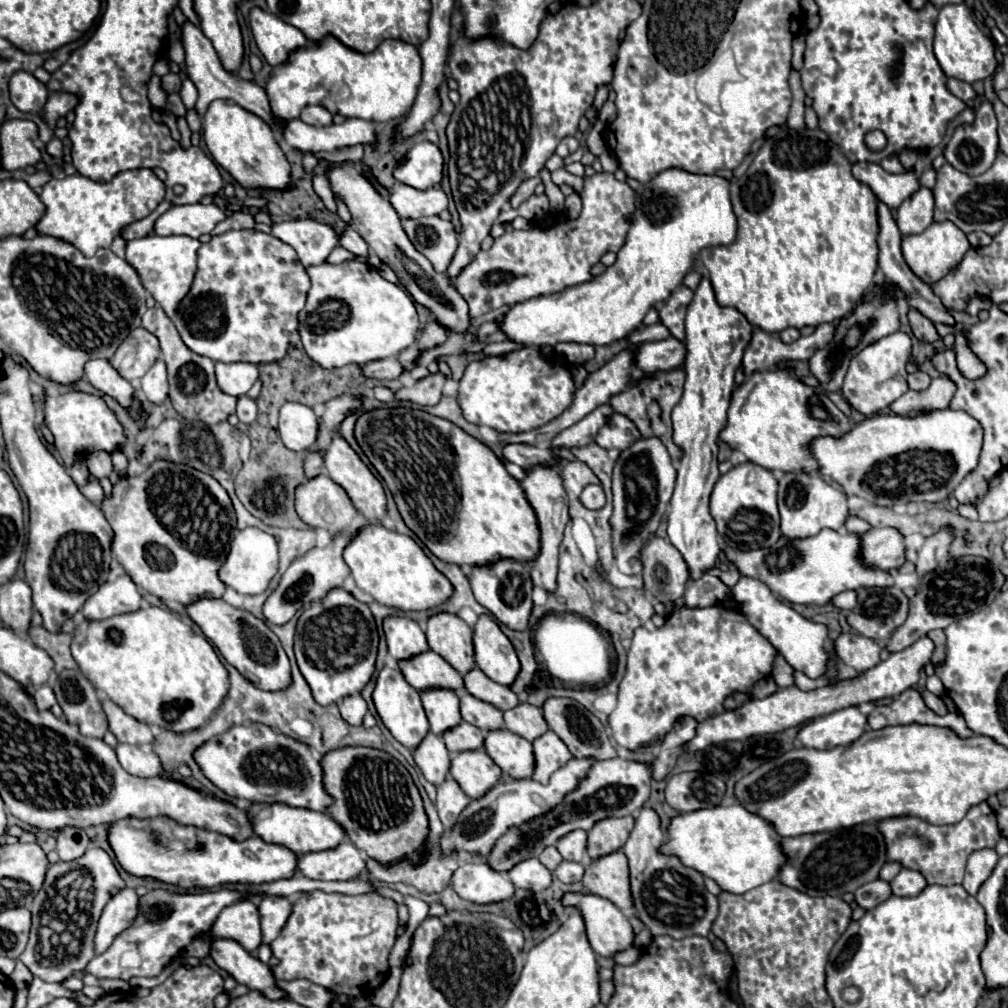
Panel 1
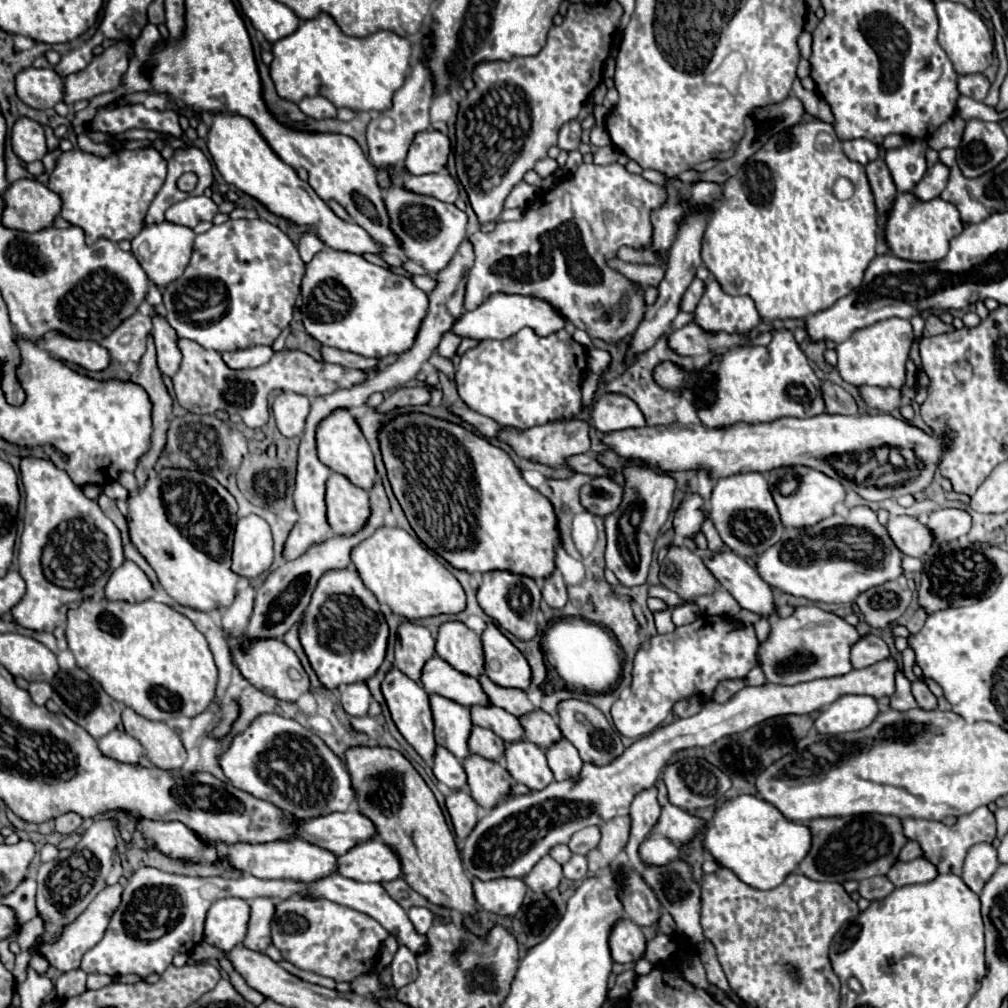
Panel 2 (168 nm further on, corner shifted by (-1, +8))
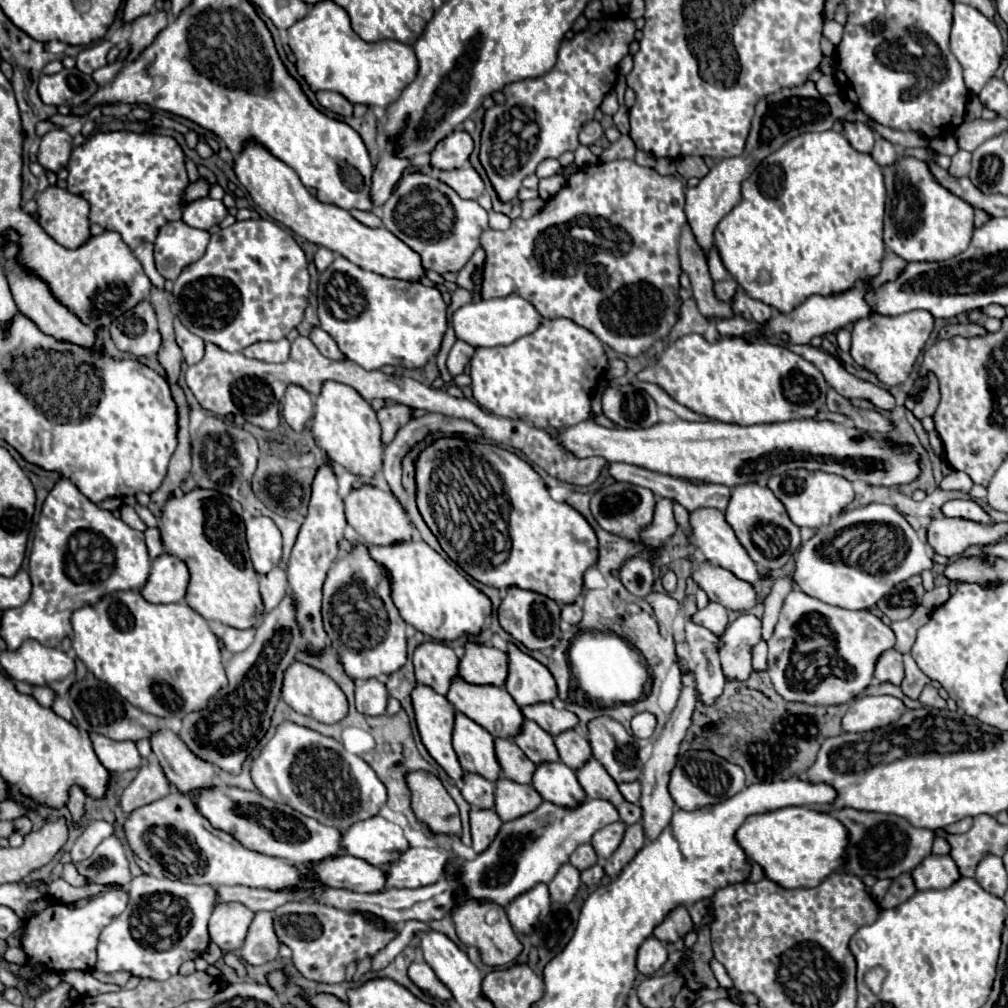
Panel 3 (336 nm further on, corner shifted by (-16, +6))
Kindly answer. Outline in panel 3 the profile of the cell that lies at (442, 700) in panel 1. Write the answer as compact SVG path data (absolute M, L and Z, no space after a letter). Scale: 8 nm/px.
M456 712L452 744L464 772L476 772L492 782L498 780L500 764L494 754L494 738L478 722Z

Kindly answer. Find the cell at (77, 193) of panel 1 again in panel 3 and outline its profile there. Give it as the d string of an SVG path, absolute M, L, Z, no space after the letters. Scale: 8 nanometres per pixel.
M134 132L94 134L82 146L74 148L68 172L68 192L82 196L90 204L90 222L100 224L104 230L118 232L132 250L144 242L154 242L160 226L180 220L182 216L182 192L188 186L188 174L184 152L170 136Z

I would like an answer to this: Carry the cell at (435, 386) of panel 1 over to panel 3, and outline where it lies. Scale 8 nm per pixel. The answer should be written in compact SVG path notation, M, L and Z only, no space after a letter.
M388 404L382 410L376 412L378 414L378 422L382 426L382 442L390 442L396 434L398 428L402 428L412 416L414 416L414 408L404 406L404 404Z

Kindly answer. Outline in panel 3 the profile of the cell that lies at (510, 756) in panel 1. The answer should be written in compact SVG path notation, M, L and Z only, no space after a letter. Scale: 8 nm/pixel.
M560 760L536 766L532 786L544 800L558 806L576 806L586 798L584 790L580 790L574 770Z

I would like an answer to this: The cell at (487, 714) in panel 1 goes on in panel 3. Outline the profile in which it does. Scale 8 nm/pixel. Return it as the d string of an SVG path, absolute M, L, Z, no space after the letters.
M524 720L524 730L520 730L520 734L516 734L512 740L534 764L558 760L552 736L532 720Z

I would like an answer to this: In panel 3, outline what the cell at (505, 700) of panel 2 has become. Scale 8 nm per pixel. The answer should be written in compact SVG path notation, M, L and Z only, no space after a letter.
M536 702L536 706L522 706L522 714L534 720L542 730L556 736L578 724L578 718L568 710L556 710L550 702Z

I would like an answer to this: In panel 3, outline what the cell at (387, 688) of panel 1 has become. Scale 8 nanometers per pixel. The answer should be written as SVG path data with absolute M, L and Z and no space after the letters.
M418 684L412 692L410 692L410 698L412 698L412 708L414 708L414 718L416 718L416 726L418 726L418 732L420 732L420 738L422 738L422 744L426 746L426 750L430 752L430 756L446 770L446 774L452 778L452 780L460 780L464 770L460 770L460 764L456 762L456 754L452 750L452 728L454 728L454 706L448 702L446 696L442 694L436 694L430 686L424 686L424 684Z

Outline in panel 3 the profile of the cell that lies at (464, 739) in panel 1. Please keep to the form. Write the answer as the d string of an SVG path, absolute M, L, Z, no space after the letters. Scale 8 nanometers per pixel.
M496 738L496 758L502 766L502 774L514 782L530 784L534 774L534 764L524 758L524 752L508 738Z

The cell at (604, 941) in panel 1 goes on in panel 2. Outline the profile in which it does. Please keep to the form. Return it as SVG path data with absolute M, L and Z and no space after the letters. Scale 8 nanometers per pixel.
M623 918L611 932L611 956L619 964L637 962L645 954L645 936L637 924Z

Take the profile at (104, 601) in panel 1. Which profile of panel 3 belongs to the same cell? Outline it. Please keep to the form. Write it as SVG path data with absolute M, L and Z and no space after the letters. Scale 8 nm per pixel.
M162 554L152 562L148 582L140 588L144 600L152 604L182 602L188 584L188 568L182 560Z

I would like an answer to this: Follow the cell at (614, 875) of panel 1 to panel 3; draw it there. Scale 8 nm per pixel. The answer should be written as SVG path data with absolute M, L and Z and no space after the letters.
M676 906L666 914L664 922L654 928L654 936L662 942L676 942L684 938L684 934L688 934L690 930L692 930L690 914L686 912L684 906Z

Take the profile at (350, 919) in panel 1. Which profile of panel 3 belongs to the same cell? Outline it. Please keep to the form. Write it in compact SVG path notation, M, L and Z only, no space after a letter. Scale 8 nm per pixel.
M290 902L274 910L274 928L282 944L286 944L294 956L298 972L320 984L338 984L346 978L348 964L360 964L364 958L374 958L388 942L396 938L394 930L380 930L372 926L364 914L344 912L322 904L300 904Z

